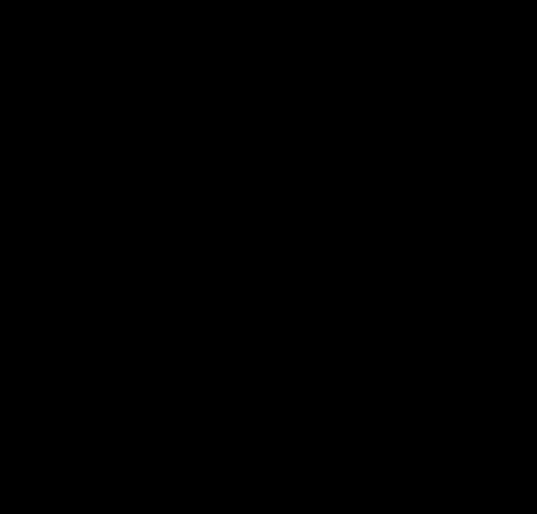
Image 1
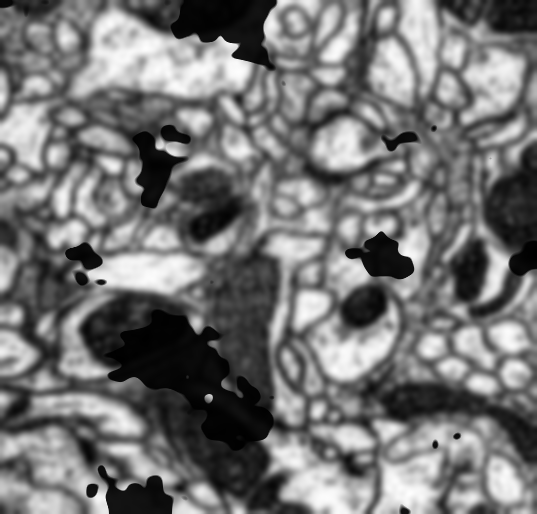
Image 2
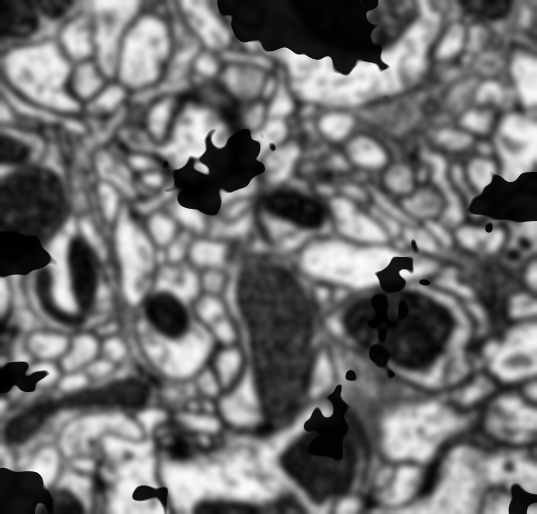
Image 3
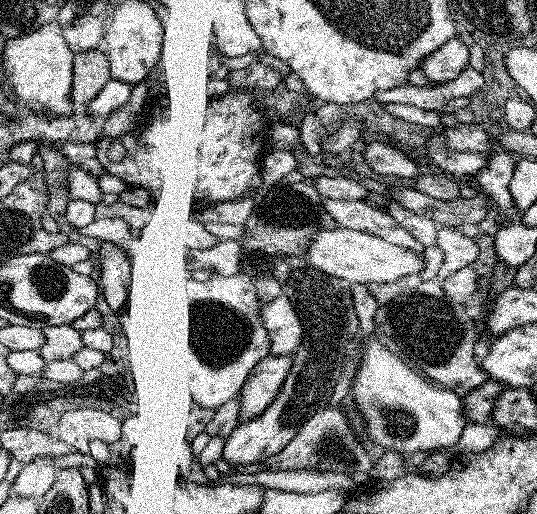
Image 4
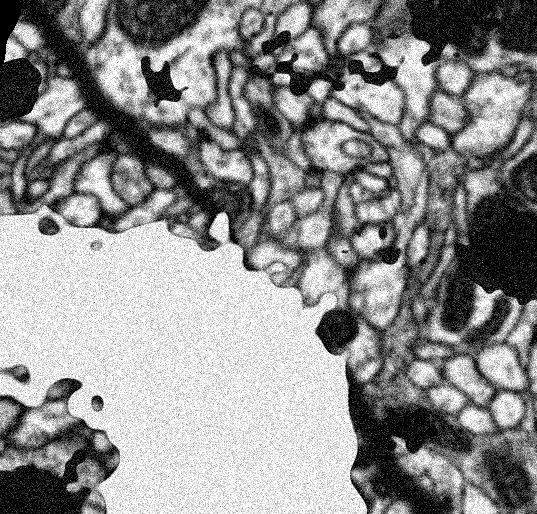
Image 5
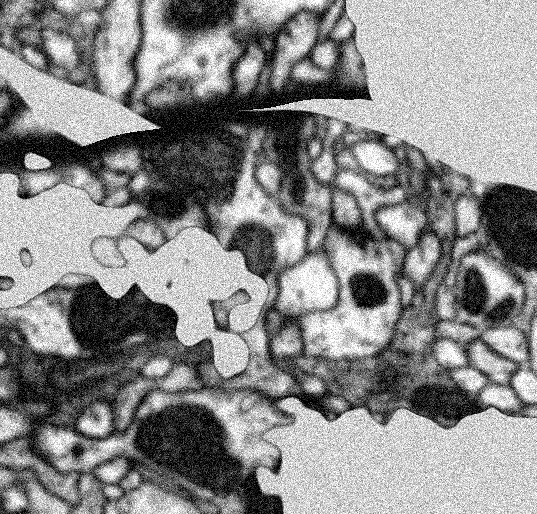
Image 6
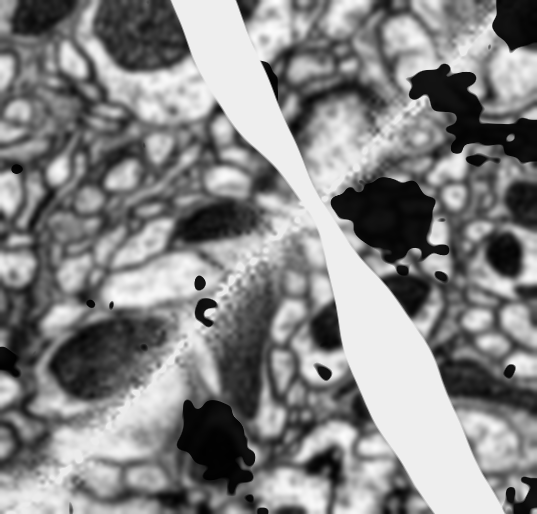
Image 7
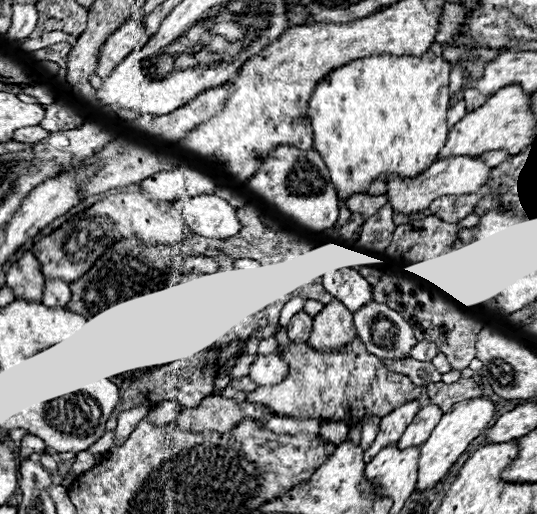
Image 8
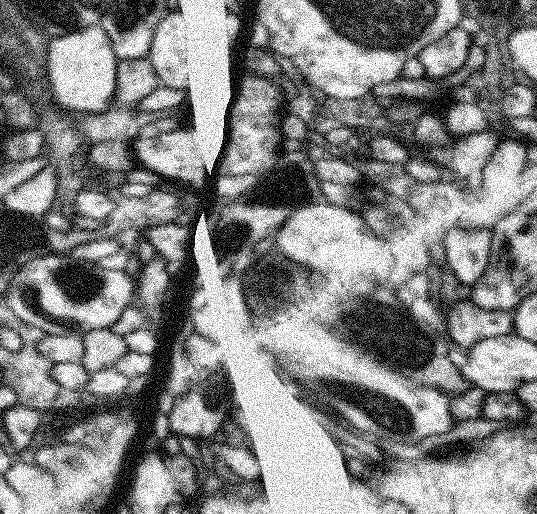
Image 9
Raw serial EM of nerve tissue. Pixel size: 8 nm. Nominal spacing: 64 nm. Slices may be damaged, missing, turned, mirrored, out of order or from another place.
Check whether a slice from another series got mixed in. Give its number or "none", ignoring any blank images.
8

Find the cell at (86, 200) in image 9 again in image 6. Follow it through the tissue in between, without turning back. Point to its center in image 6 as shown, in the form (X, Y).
(419, 263)

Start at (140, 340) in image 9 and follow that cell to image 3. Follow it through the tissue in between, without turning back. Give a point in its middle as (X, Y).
(114, 348)

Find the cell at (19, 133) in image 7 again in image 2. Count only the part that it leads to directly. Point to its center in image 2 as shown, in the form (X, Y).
(71, 117)

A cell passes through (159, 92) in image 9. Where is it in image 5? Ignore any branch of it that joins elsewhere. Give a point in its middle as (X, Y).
(435, 138)

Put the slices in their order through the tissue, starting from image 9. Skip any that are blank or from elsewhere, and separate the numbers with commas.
9, 4, 7, 3, 2, 5, 6

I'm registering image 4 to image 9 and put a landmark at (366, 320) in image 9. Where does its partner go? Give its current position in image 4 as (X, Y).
(407, 315)

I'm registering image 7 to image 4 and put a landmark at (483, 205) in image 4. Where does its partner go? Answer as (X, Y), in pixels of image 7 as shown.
(54, 223)

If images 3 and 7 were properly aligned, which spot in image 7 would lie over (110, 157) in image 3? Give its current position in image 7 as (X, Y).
(449, 162)

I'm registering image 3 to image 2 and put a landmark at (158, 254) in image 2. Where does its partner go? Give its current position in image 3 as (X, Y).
(369, 245)

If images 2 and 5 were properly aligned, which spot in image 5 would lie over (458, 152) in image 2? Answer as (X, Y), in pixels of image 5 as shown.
(443, 169)

